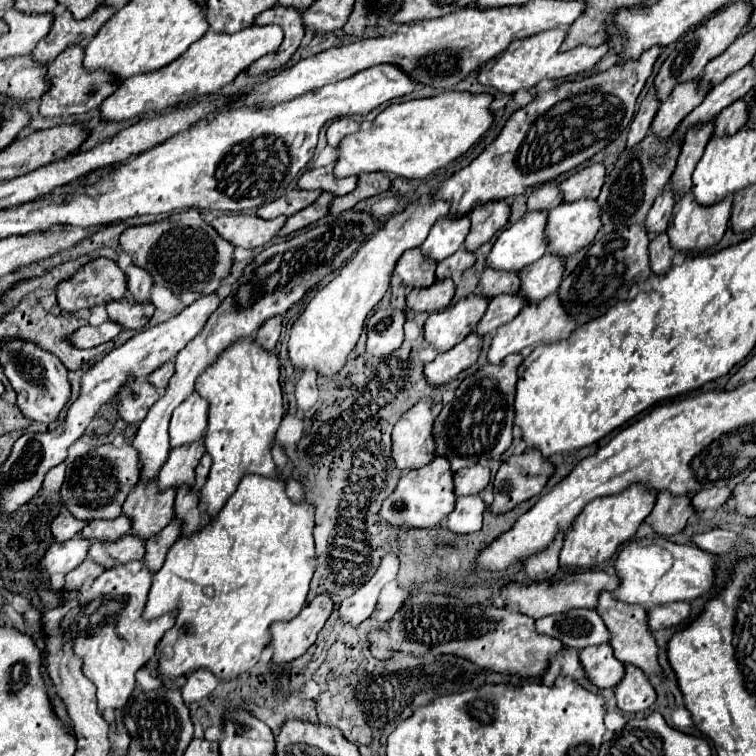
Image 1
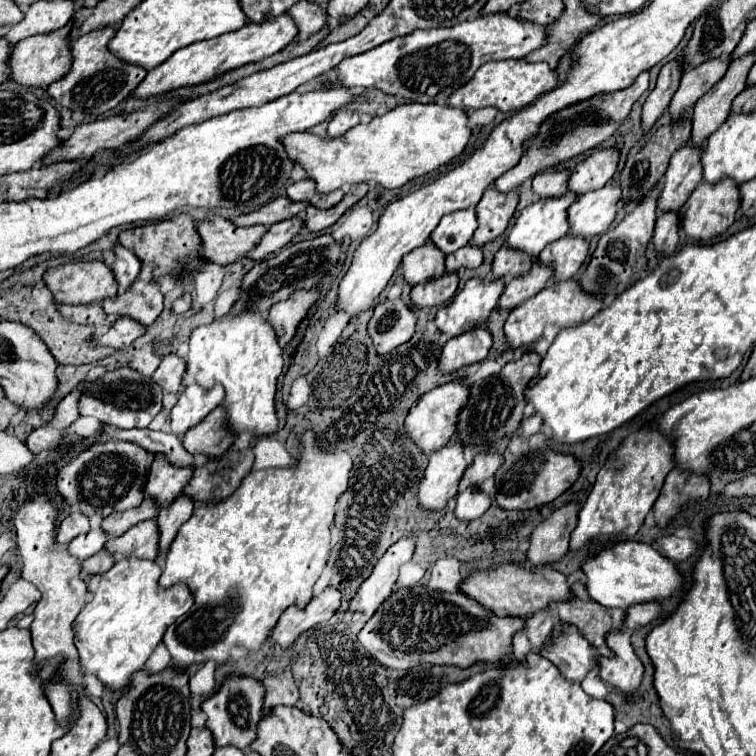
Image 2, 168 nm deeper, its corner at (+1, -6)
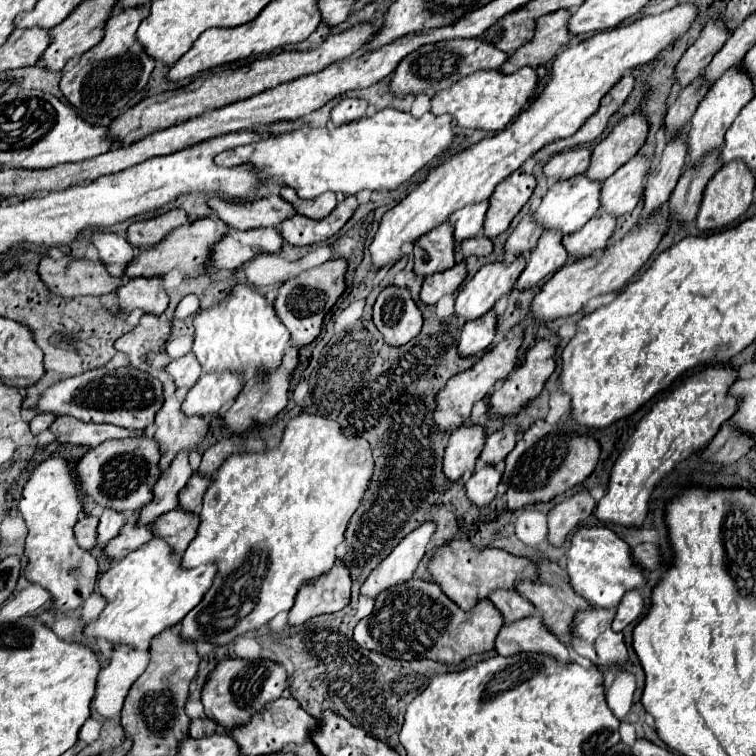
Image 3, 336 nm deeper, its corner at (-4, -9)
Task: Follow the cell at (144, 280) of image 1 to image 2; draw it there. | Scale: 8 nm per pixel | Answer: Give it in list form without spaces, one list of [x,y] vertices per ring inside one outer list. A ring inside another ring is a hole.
[[[119,242],[111,248],[111,252],[115,254],[115,262],[111,266],[113,268],[113,274],[115,274],[117,282],[119,282],[119,290],[125,290],[139,276],[141,262],[139,262],[139,258],[131,250],[127,250]]]

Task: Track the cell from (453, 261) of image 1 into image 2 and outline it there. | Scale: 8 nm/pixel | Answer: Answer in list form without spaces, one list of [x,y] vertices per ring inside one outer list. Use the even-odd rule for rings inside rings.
[[[463,246],[455,254],[447,256],[447,272],[457,272],[461,268],[477,268],[483,262],[483,250],[479,246]]]

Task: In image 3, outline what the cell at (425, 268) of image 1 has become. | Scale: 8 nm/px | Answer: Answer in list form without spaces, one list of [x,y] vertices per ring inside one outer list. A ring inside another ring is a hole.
[[[442,223],[414,243],[414,273],[426,279],[434,273],[454,267],[454,237],[452,227]]]

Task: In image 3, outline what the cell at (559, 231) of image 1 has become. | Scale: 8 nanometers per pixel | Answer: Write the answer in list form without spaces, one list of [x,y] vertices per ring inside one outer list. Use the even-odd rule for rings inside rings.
[[[636,155],[626,165],[622,165],[612,177],[602,183],[600,191],[600,211],[612,217],[630,213],[642,197],[644,177],[650,171],[650,157]]]

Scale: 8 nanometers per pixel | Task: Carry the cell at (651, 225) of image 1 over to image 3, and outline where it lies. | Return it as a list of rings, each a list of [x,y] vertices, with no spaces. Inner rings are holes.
[[[734,65],[728,73],[724,73],[714,87],[710,87],[710,91],[706,93],[704,101],[698,105],[692,123],[690,123],[690,131],[688,131],[688,165],[698,165],[706,155],[710,155],[712,151],[722,147],[724,141],[724,133],[726,129],[732,125],[732,121],[736,119],[736,115],[740,113],[740,109],[754,97],[752,91],[752,79],[742,75],[742,71],[738,69],[740,65]]]

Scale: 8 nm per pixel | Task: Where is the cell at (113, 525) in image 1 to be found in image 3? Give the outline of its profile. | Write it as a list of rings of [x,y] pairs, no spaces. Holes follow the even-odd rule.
[[[182,451],[182,453],[178,453],[178,457],[170,465],[170,469],[166,473],[162,473],[158,483],[154,485],[154,499],[152,499],[152,503],[148,503],[146,507],[140,509],[136,525],[148,525],[150,521],[156,521],[162,513],[176,509],[178,491],[186,485],[190,475],[192,475],[192,469],[188,465],[188,453]]]

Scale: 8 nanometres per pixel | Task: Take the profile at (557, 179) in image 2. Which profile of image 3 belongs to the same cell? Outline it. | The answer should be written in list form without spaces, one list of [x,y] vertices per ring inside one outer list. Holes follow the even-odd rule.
[[[578,147],[578,149],[570,149],[570,151],[562,151],[556,153],[546,165],[544,165],[544,177],[546,179],[568,179],[568,177],[576,177],[586,173],[590,165],[590,149],[586,147]]]

